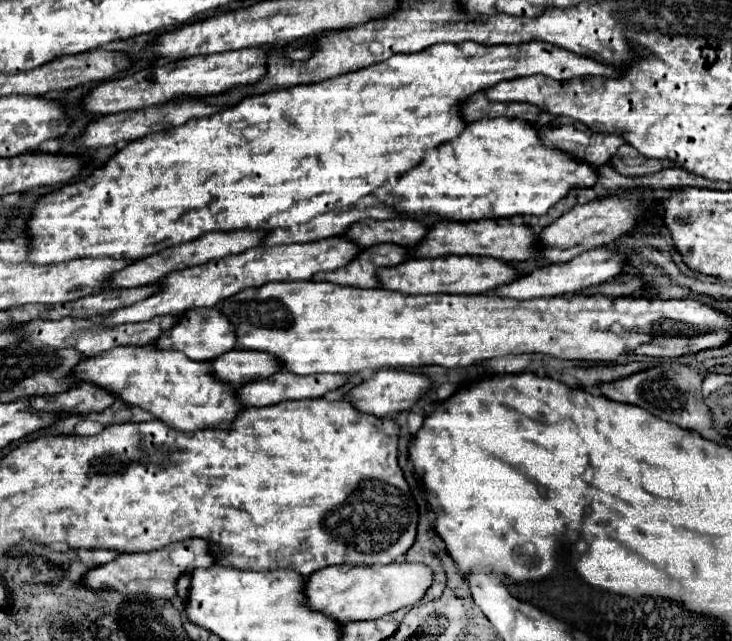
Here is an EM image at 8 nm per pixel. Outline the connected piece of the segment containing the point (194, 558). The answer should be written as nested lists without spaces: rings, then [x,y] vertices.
[[[190,538],[179,544],[171,544],[167,548],[161,550],[151,550],[151,552],[133,552],[133,554],[121,554],[117,560],[103,564],[95,570],[91,570],[87,574],[87,578],[83,580],[89,588],[115,588],[117,592],[123,594],[151,594],[151,596],[159,596],[159,598],[175,598],[177,590],[177,578],[183,572],[193,572],[195,568],[203,566],[213,566],[215,564],[215,556],[209,550],[209,542],[202,538]]]

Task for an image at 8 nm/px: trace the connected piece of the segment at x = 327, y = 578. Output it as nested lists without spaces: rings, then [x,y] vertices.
[[[393,562],[387,566],[327,566],[319,572],[311,574],[307,580],[307,604],[317,608],[319,612],[327,612],[335,616],[343,624],[353,620],[375,620],[389,616],[405,606],[413,606],[419,602],[429,586],[433,584],[433,572],[425,564],[409,564],[409,562]]]

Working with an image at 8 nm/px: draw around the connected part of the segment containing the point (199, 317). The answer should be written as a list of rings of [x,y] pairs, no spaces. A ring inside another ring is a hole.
[[[197,308],[197,310],[185,312],[185,314],[187,316],[179,324],[173,326],[161,337],[161,340],[167,346],[172,346],[175,342],[173,350],[180,350],[185,356],[189,356],[191,360],[205,362],[205,360],[215,360],[221,354],[231,352],[231,350],[237,348],[235,326],[227,320],[227,316],[223,316],[221,310],[217,310],[217,308]],[[182,336],[184,336],[184,339],[182,339]]]

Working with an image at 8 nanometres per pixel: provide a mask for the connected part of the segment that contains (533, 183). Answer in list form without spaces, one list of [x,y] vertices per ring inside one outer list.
[[[501,116],[501,118],[481,118],[481,120],[473,122],[473,124],[467,124],[467,128],[465,128],[457,138],[453,138],[451,142],[445,142],[443,146],[433,148],[431,152],[427,152],[425,160],[423,160],[417,168],[413,168],[413,172],[409,172],[409,174],[397,178],[397,180],[387,180],[387,184],[379,186],[379,190],[375,192],[375,196],[377,196],[379,200],[383,200],[387,206],[391,206],[393,210],[401,212],[400,216],[402,218],[417,219],[425,216],[425,214],[437,214],[437,216],[441,216],[441,218],[445,218],[445,220],[511,218],[511,216],[517,216],[517,214],[521,214],[521,216],[543,216],[543,214],[547,214],[547,210],[549,210],[551,206],[555,206],[559,200],[563,200],[563,198],[569,194],[571,188],[593,188],[593,186],[597,184],[597,180],[599,180],[597,168],[593,168],[593,166],[587,164],[585,160],[579,160],[579,158],[575,158],[575,156],[571,156],[571,154],[567,154],[567,152],[563,152],[563,150],[559,150],[559,148],[549,148],[549,146],[545,146],[545,144],[541,142],[541,138],[539,138],[539,134],[537,134],[537,130],[533,128],[531,122],[527,122],[527,120],[523,120],[523,118],[505,118],[505,116]]]

